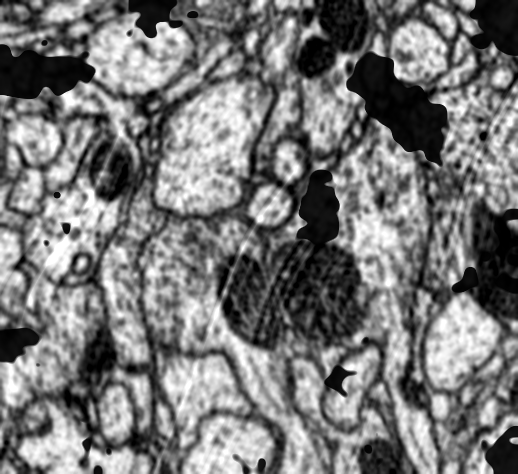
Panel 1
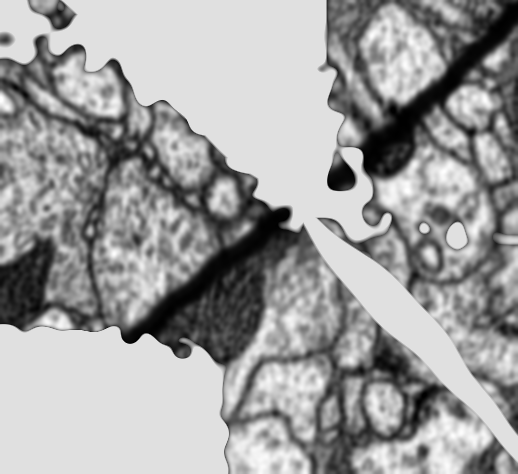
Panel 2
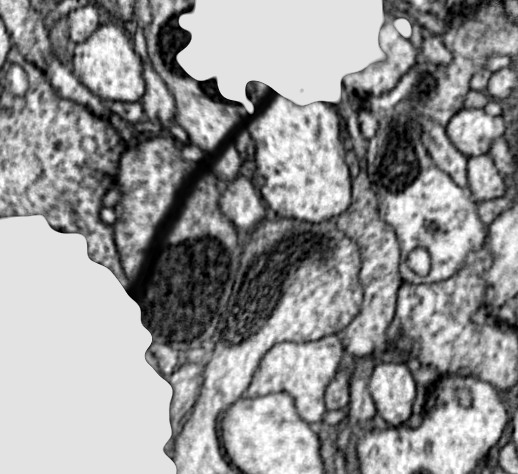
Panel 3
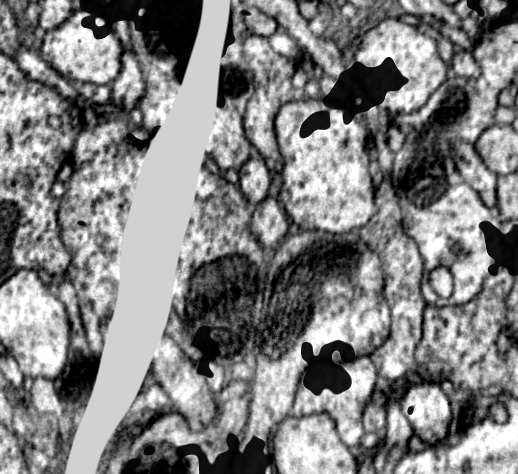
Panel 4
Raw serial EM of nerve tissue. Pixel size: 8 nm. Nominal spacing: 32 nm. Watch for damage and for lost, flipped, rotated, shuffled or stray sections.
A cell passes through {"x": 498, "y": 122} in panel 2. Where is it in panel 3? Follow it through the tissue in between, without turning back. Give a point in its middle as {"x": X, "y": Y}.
{"x": 504, "y": 162}

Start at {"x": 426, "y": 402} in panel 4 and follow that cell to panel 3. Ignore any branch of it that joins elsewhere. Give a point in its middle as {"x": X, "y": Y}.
{"x": 391, "y": 388}

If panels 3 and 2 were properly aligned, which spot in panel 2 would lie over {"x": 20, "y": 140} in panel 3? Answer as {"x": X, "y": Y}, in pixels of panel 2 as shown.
{"x": 25, "y": 153}

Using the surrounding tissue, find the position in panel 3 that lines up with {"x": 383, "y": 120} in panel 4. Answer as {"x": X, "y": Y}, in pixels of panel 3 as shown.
{"x": 353, "y": 104}

